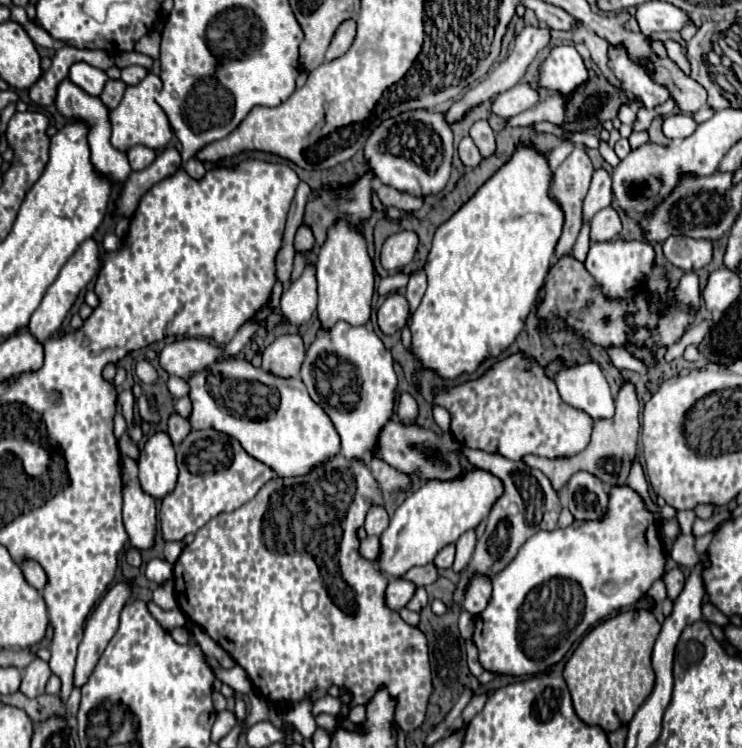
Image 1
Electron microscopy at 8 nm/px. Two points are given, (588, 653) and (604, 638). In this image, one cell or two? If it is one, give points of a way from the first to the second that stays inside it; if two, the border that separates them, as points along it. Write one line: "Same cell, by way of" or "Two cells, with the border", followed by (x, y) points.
Same cell, by way of (594, 635)

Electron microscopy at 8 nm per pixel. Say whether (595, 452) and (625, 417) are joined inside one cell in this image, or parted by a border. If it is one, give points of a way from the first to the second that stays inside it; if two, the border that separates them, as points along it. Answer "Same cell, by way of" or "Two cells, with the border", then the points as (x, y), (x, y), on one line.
Same cell, by way of (617, 439)

